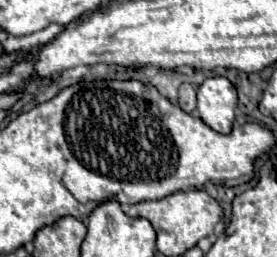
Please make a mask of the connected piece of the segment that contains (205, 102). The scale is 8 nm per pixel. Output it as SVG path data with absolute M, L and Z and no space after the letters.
M224 76L206 78L198 86L198 112L200 118L216 132L228 134L232 130L238 94Z

